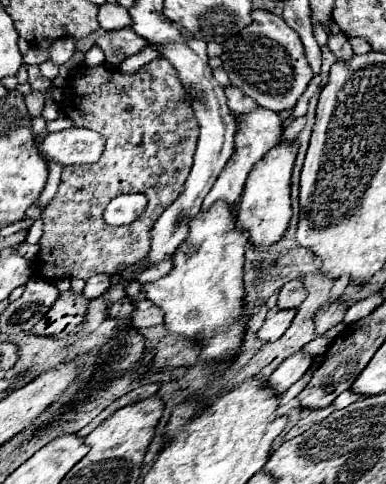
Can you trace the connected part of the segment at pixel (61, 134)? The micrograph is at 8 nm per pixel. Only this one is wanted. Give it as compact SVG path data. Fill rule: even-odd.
M71 127L49 133L39 149L45 159L59 161L63 167L75 163L95 163L105 149L105 139L97 131Z

